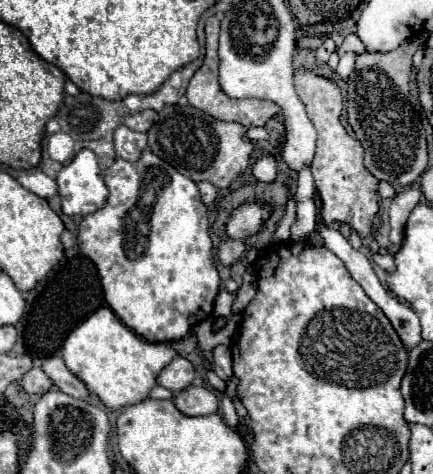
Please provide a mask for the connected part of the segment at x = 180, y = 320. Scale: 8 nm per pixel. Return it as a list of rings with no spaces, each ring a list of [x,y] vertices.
[[[144,150],[136,162],[116,158],[106,170],[104,180],[110,192],[108,202],[98,212],[82,218],[78,232],[80,252],[96,264],[108,306],[132,332],[148,342],[180,340],[194,324],[212,314],[220,290],[208,234],[208,210],[198,186],[150,150]]]

